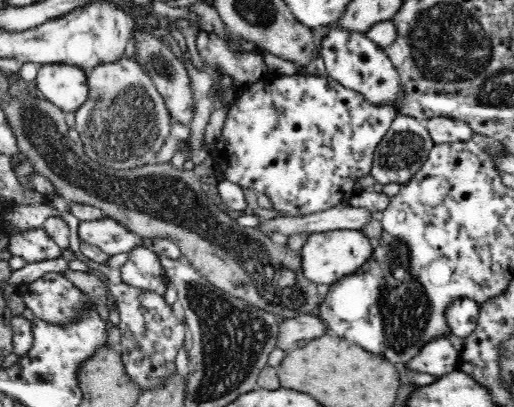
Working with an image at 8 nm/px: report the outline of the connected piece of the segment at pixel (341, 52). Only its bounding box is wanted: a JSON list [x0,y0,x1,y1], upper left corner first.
[321,27,403,108]

